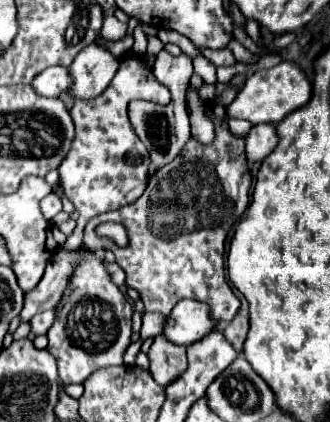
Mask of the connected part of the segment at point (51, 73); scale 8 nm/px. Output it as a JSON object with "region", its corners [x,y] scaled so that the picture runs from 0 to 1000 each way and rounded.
{"region":[[[145,159],[103,187],[97,206],[127,230],[182,230],[188,220],[200,220],[212,197],[218,187],[200,159]]]}

